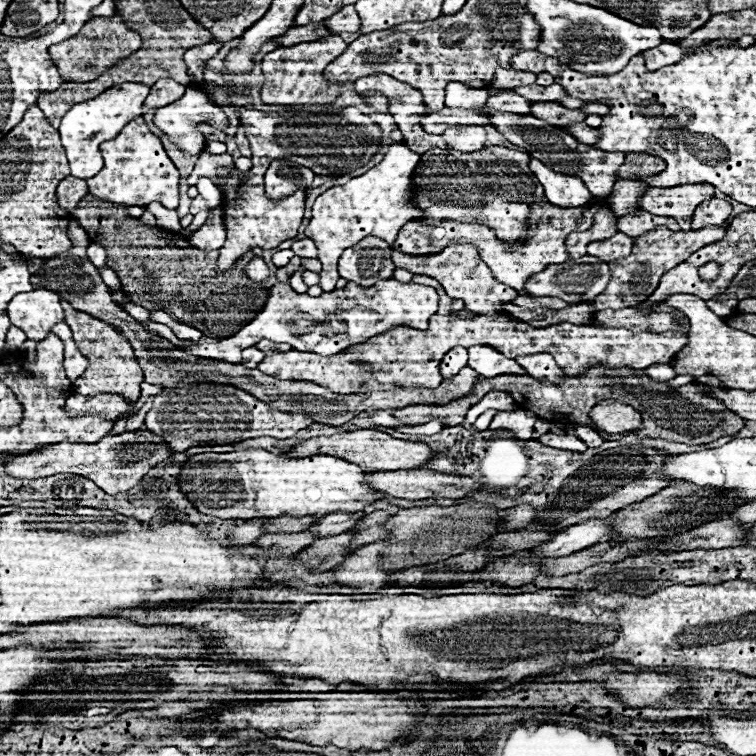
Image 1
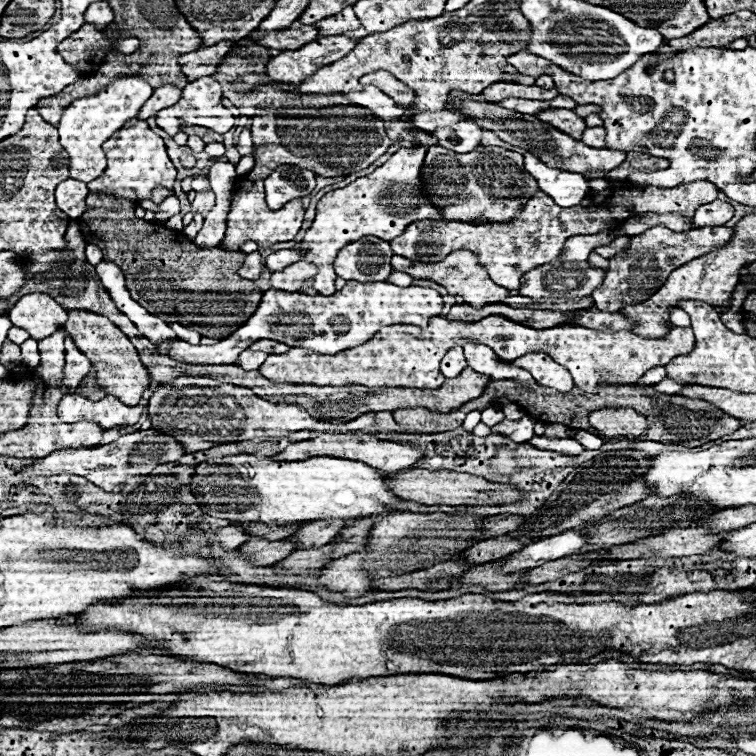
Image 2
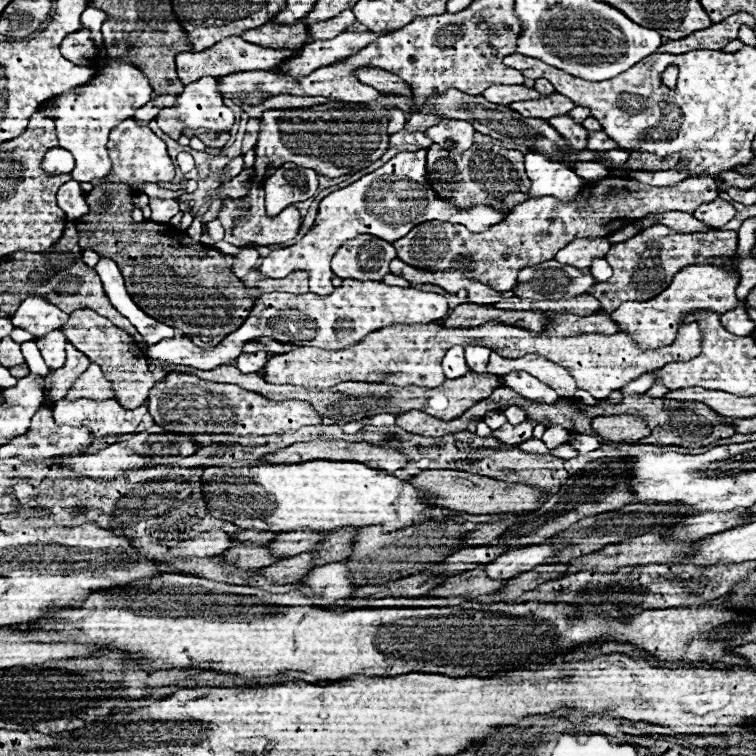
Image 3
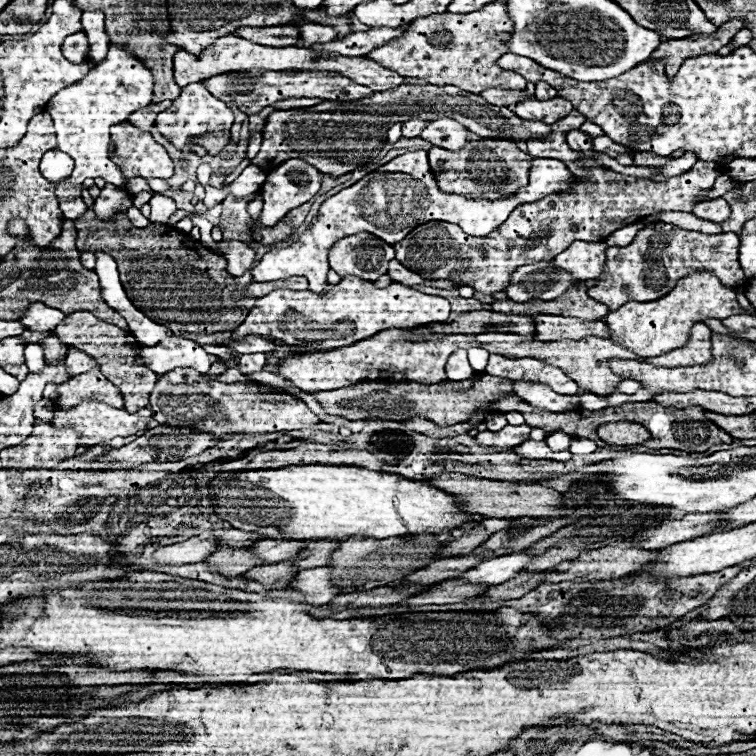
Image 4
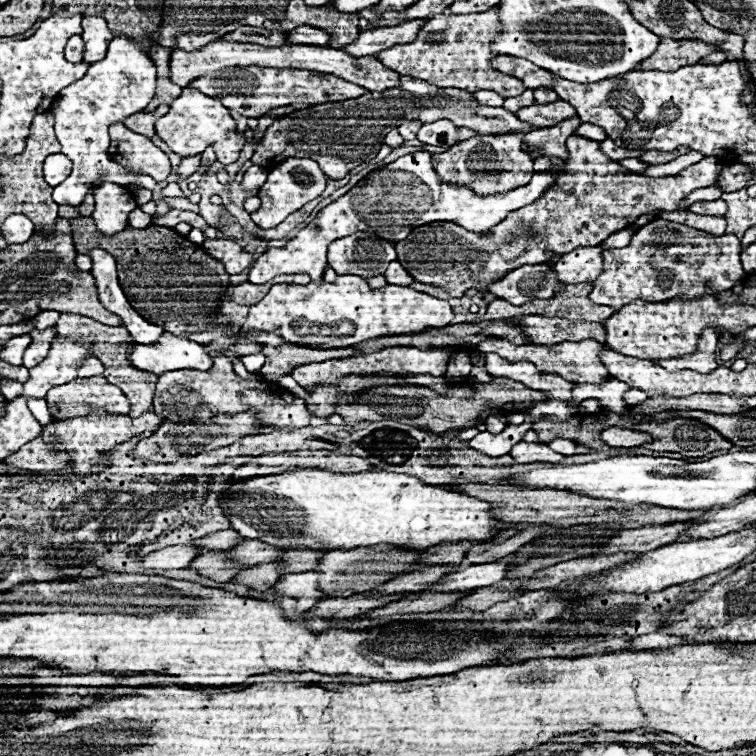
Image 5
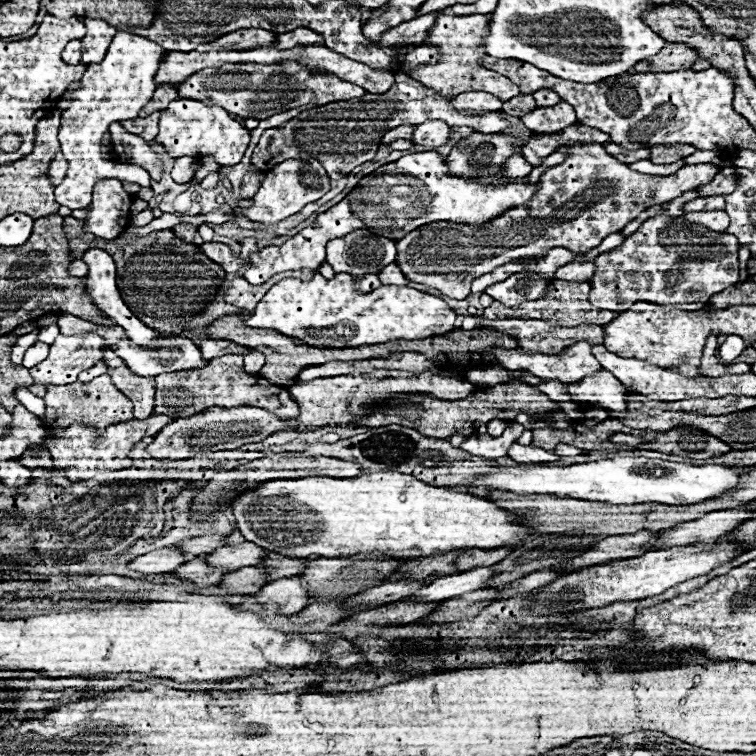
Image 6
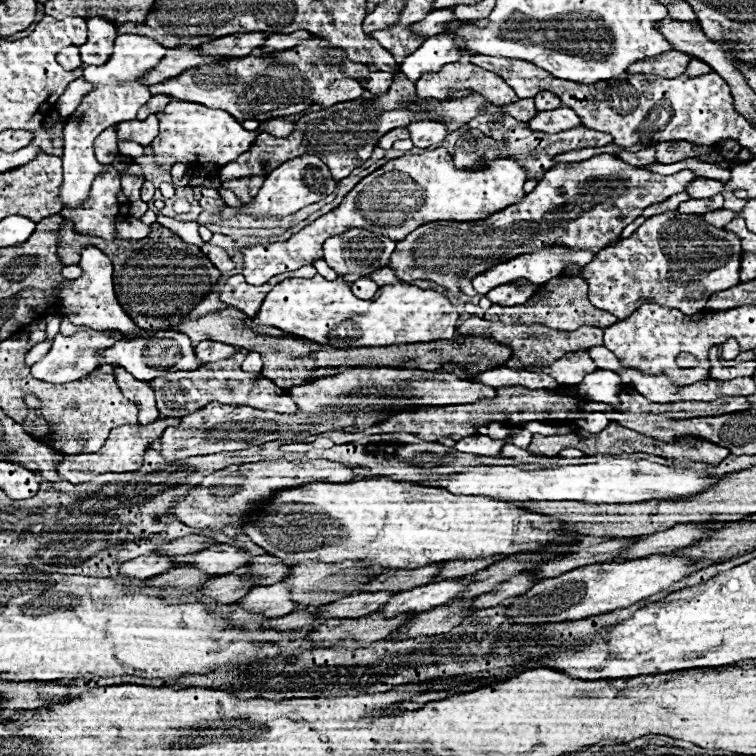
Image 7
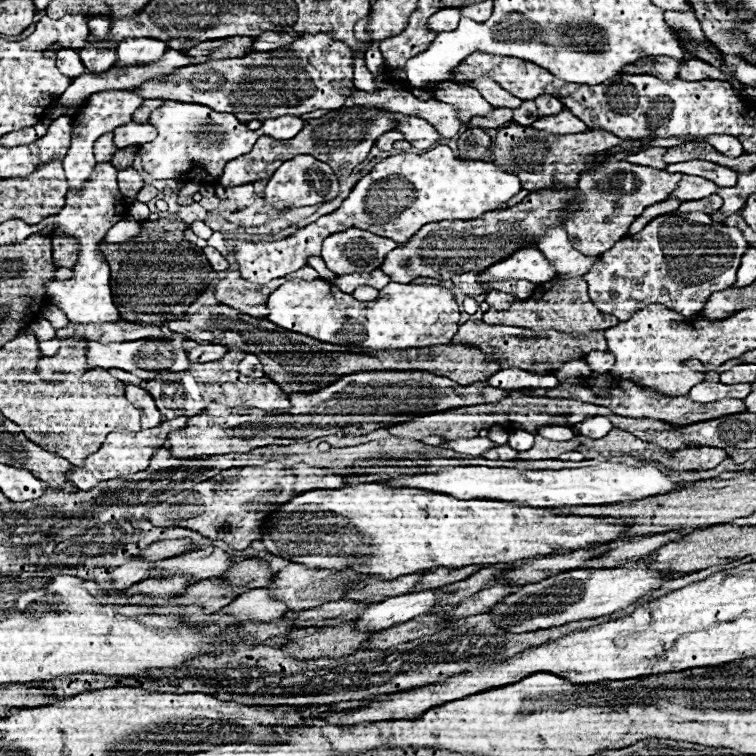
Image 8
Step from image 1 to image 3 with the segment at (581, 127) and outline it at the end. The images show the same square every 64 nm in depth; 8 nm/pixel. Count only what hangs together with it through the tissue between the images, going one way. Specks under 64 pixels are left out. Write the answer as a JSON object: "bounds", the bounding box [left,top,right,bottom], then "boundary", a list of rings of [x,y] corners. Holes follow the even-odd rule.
{"bounds":[588,130,618,152],"boundary":[[[600,130],[600,132],[592,132],[588,136],[588,150],[594,150],[594,152],[606,152],[606,150],[618,150],[618,146],[606,138],[606,134]]]}

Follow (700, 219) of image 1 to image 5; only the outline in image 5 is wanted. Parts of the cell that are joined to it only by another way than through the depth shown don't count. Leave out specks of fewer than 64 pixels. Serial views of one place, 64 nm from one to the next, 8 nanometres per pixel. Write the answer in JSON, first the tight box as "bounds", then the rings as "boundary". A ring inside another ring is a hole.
{"bounds":[688,200,728,214],"boundary":[[[712,200],[712,202],[694,202],[688,210],[694,210],[698,214],[726,214],[728,206],[724,200]]]}

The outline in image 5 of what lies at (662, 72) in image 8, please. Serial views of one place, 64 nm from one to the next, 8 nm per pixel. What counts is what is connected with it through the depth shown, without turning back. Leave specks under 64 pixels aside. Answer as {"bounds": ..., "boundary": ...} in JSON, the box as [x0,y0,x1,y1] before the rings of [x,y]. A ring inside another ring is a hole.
{"bounds":[636,38,714,72],"boundary":[[[664,38],[658,46],[658,50],[640,62],[636,68],[638,70],[662,70],[662,72],[672,72],[690,66],[690,62],[698,62],[702,56],[712,54],[714,48],[698,42],[698,40],[668,40]]]}

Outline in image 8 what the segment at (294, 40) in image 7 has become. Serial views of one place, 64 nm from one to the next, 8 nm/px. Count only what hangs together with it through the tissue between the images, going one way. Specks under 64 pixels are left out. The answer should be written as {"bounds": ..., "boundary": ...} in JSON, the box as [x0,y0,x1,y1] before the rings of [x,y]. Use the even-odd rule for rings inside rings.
{"bounds":[250,32,300,52],"boundary":[[[266,32],[266,34],[260,34],[254,38],[254,44],[250,46],[250,50],[260,50],[260,52],[270,52],[270,50],[276,50],[276,48],[282,48],[282,46],[288,46],[292,44],[296,38],[300,38],[300,34],[278,34],[278,32]]]}

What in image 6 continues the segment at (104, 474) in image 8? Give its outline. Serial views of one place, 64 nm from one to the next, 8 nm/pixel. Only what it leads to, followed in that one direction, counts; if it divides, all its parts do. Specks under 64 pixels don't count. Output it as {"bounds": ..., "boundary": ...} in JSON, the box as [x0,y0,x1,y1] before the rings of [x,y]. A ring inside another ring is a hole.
{"bounds":[46,414,172,470],"boundary":[[[154,414],[146,420],[130,420],[130,422],[112,424],[112,426],[108,426],[108,430],[104,430],[104,438],[100,438],[98,446],[94,446],[94,442],[98,440],[96,430],[92,430],[88,426],[82,426],[82,424],[74,424],[68,430],[64,430],[62,438],[46,438],[46,446],[48,446],[48,450],[54,458],[54,468],[56,470],[68,470],[68,468],[120,470],[132,467],[132,463],[123,460],[131,459],[130,450],[134,448],[136,442],[140,442],[146,436],[158,434],[158,430],[162,430],[170,422],[172,422],[172,418],[166,418],[164,414]]]}

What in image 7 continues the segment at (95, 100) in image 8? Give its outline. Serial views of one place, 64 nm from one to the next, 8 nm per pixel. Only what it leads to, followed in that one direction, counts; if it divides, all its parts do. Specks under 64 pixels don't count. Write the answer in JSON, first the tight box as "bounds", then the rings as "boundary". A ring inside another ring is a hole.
{"bounds":[60,34,166,206],"boundary":[[[122,34],[114,42],[114,54],[104,66],[88,66],[84,68],[84,78],[94,82],[96,88],[82,98],[82,104],[76,108],[72,116],[66,120],[64,128],[64,184],[60,188],[60,198],[64,206],[80,206],[90,192],[92,180],[104,170],[104,166],[94,156],[94,140],[102,130],[116,126],[118,122],[128,122],[136,118],[140,106],[150,100],[146,92],[148,86],[140,82],[142,74],[154,68],[166,54],[166,48],[152,38]]]}

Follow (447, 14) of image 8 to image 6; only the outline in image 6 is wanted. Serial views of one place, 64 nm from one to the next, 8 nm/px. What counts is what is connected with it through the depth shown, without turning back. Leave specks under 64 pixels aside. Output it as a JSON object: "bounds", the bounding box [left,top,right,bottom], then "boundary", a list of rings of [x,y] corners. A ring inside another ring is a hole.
{"bounds":[378,14,438,48],"boundary":[[[424,14],[420,18],[414,18],[410,22],[404,22],[400,26],[396,26],[394,30],[388,30],[382,36],[382,42],[378,42],[380,48],[392,48],[398,42],[414,42],[420,44],[426,40],[426,34],[430,34],[430,26],[434,26],[438,14]]]}

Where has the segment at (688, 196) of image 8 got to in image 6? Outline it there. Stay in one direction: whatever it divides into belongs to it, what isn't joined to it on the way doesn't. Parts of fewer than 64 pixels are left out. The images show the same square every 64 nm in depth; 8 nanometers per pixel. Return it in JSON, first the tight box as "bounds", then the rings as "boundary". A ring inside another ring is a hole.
{"bounds":[698,168,736,196],"boundary":[[[722,168],[712,182],[706,186],[698,186],[700,196],[716,196],[716,194],[730,194],[736,190],[736,178],[734,178],[734,168]]]}

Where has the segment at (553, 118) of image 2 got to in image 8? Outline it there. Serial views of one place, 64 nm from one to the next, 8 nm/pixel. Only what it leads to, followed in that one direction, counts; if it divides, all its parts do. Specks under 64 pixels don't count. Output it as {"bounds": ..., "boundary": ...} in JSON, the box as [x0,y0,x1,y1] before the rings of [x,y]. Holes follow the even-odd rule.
{"bounds":[380,156,682,284],"boundary":[[[612,156],[606,164],[594,168],[594,172],[582,174],[578,188],[574,190],[544,190],[540,194],[530,194],[514,208],[492,210],[474,220],[426,224],[410,238],[408,246],[392,250],[380,270],[390,274],[392,282],[400,284],[410,284],[418,276],[450,280],[454,274],[488,268],[516,250],[538,242],[540,234],[550,226],[568,230],[568,238],[576,250],[598,256],[610,250],[614,242],[626,238],[632,220],[640,216],[644,208],[666,200],[666,194],[678,186],[680,178],[682,174],[678,172],[670,174],[666,170],[638,166]]]}

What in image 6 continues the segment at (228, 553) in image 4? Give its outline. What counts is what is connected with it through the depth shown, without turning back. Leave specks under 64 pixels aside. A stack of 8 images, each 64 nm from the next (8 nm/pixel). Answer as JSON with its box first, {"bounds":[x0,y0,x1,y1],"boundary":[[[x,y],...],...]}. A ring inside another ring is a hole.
{"bounds":[172,556,228,588],"boundary":[[[196,556],[194,560],[178,566],[174,572],[172,572],[176,578],[182,578],[182,580],[188,580],[190,584],[198,586],[198,588],[206,588],[210,584],[218,584],[222,580],[224,574],[228,574],[228,570],[222,570],[222,568],[212,568],[204,562],[204,556]]]}

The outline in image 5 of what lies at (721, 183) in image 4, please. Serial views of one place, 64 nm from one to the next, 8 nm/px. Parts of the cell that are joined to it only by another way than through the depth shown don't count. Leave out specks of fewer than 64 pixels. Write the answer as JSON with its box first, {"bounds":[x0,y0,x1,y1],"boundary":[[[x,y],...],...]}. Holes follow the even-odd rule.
{"bounds":[676,186,722,210],"boundary":[[[708,186],[708,188],[698,188],[698,190],[694,190],[692,194],[688,194],[680,204],[678,204],[678,208],[676,210],[682,210],[682,208],[688,208],[690,204],[694,204],[694,202],[698,202],[698,200],[716,200],[716,198],[720,198],[722,196],[722,192],[716,188],[716,186]]]}

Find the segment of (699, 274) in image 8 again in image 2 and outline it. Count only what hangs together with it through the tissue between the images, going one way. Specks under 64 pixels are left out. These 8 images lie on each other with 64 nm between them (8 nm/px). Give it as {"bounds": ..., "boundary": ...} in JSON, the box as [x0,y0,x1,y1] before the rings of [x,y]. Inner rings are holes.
{"bounds":[592,226,734,312],"boundary":[[[654,226],[634,238],[622,236],[622,238],[616,238],[610,246],[596,248],[596,254],[610,258],[610,270],[606,274],[606,282],[602,282],[602,286],[594,290],[592,294],[596,308],[618,312],[626,304],[644,302],[646,298],[656,294],[658,288],[662,288],[662,282],[666,282],[672,270],[676,270],[678,266],[694,258],[700,258],[704,250],[718,250],[718,246],[726,246],[726,242],[730,242],[730,236],[734,236],[734,230],[726,226],[716,226],[716,228],[706,226],[706,228],[688,230],[688,232],[672,232],[666,226]],[[614,254],[620,254],[620,256],[614,256]]]}

